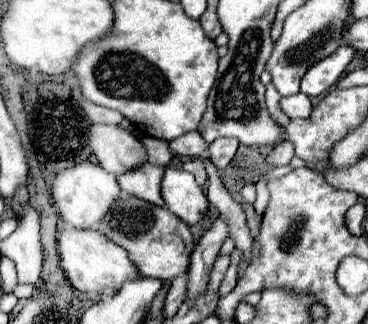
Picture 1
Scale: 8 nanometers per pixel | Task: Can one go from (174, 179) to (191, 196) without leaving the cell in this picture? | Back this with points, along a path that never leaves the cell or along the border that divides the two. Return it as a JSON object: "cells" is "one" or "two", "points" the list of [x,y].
{"cells":"one","points":[[195,196]]}

